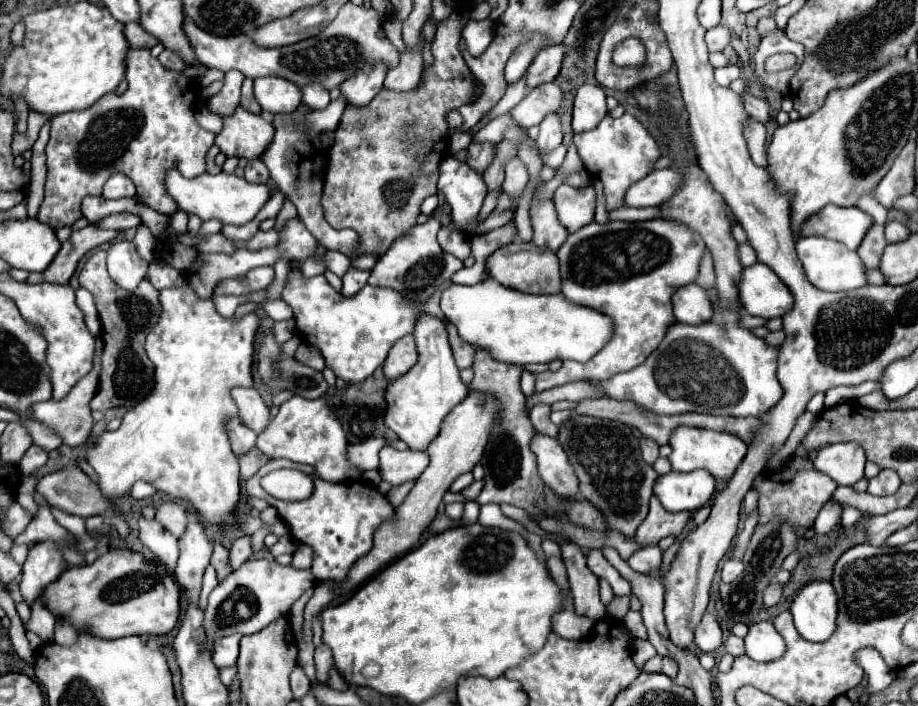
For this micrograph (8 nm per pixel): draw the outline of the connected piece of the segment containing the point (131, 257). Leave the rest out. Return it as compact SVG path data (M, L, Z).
M116 241L108 249L108 273L126 291L134 291L144 279L148 263L138 255L132 241Z

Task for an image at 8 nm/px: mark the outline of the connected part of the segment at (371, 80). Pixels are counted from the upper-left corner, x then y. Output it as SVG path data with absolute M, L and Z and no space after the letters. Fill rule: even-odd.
M374 65L370 73L360 71L340 85L340 97L344 97L346 105L354 105L354 107L368 105L382 89L384 77L386 77L384 65Z

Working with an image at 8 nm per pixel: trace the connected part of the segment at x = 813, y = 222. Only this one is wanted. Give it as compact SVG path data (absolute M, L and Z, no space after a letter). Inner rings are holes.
M826 205L802 225L802 237L820 235L844 243L848 249L858 249L874 219L858 207Z

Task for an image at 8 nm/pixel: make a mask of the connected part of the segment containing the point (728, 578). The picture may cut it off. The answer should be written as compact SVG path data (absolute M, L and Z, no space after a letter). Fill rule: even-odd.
M728 559L728 561L722 565L722 581L724 581L724 583L732 583L742 571L744 571L744 565L742 565L740 561Z

